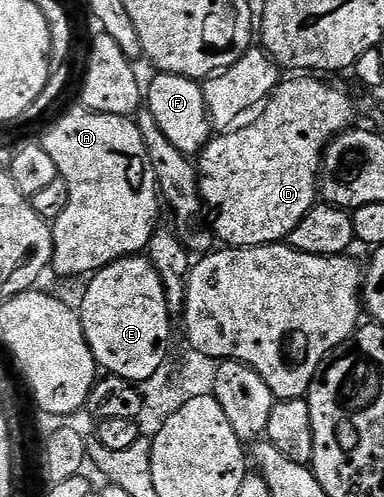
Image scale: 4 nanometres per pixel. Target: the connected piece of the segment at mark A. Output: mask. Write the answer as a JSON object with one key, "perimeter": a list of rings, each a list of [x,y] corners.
{"perimeter":[[[77,109],[62,115],[50,127],[50,132],[40,139],[42,147],[48,149],[52,161],[56,161],[56,169],[64,182],[68,185],[68,209],[60,213],[58,219],[53,220],[52,230],[54,233],[54,252],[50,258],[50,267],[58,275],[83,275],[89,277],[95,271],[104,269],[109,263],[115,263],[117,259],[126,259],[129,255],[142,255],[150,246],[150,239],[155,233],[158,219],[158,203],[160,207],[160,192],[158,190],[158,179],[154,176],[152,165],[148,161],[148,149],[144,145],[144,137],[140,137],[140,129],[133,118],[124,115],[102,115],[98,111],[87,111]]]}

